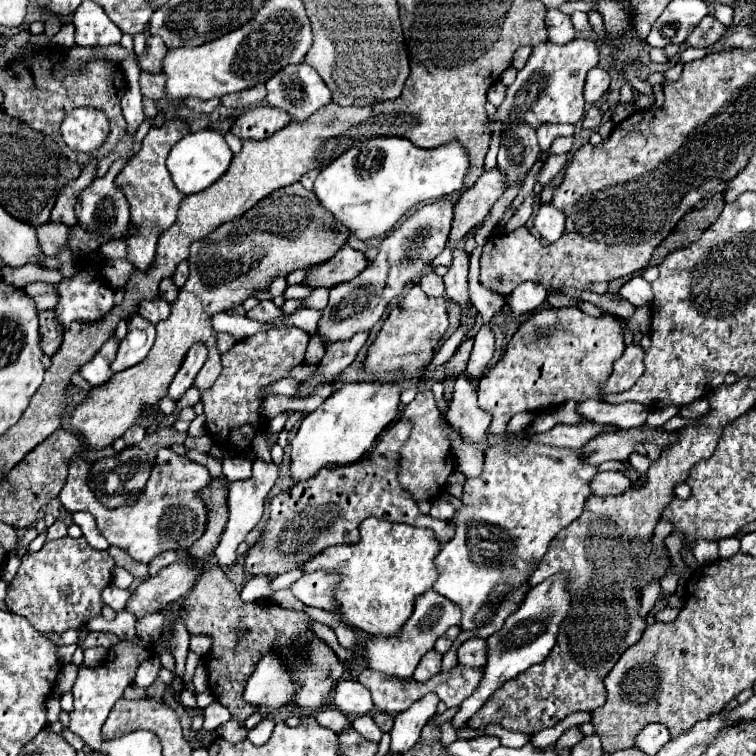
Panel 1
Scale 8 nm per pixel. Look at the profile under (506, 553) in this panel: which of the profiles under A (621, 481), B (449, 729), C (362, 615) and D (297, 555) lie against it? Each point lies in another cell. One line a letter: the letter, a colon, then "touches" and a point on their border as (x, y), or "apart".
A: touches (591, 482)
B: apart
C: touches (436, 567)
D: touches (453, 534)

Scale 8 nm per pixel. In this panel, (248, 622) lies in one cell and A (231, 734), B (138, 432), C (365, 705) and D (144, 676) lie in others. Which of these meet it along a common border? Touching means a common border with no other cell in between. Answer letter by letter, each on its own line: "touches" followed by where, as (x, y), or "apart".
A: touches (237, 718)
B: apart
C: touches (334, 690)
D: apart

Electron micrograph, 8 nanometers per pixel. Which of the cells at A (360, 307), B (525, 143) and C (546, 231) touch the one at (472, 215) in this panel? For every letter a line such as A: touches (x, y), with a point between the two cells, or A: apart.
A: touches (452, 218)
B: touches (503, 176)
C: apart

